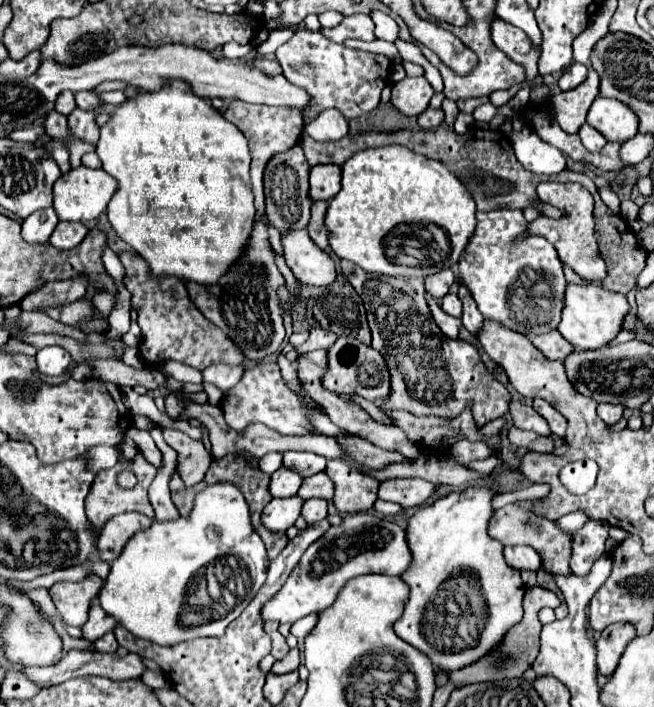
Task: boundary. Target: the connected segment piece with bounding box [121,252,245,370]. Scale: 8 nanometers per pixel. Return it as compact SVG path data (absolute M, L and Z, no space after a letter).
M121 254L121 262L127 270L125 286L133 294L133 308L137 310L137 324L143 330L141 356L149 368L159 368L165 360L177 360L181 364L205 370L217 360L245 360L235 342L223 334L213 322L209 322L187 298L183 282L175 276L153 276L147 262L139 254Z

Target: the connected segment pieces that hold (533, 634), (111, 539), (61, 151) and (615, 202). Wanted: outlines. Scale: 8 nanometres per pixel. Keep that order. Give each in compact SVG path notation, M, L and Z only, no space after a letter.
M529 588L525 592L525 598L523 598L523 606L525 606L525 616L519 624L515 624L509 634L505 636L505 640L501 642L501 646L497 646L493 650L493 654L481 658L479 662L475 662L473 666L467 666L459 672L439 672L437 674L437 686L443 686L445 682L453 682L457 686L465 686L465 684L477 684L477 682L495 682L495 680L503 680L503 678L521 678L523 672L527 668L533 666L537 654L539 654L539 630L541 630L541 622L537 618L537 612L543 608L543 606L551 606L551 608L557 608L561 604L561 600L551 592L551 590L545 590L545 588Z
M125 512L119 516L113 516L101 530L99 538L97 538L97 550L101 560L105 562L113 562L123 546L127 544L127 540L139 532L151 526L151 518L147 518L145 514L139 512Z
M51 140L45 148L51 152L51 156L55 158L55 162L57 162L57 166L59 166L61 172L71 170L71 166L69 166L69 150L59 140Z
M603 186L603 188L599 188L599 196L601 196L601 200L603 200L611 210L619 212L619 204L621 204L621 200L617 198L617 194L613 192L611 186Z

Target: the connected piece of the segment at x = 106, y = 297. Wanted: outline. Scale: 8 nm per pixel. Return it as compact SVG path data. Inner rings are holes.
M97 292L92 302L101 313L102 318L107 319L114 305L113 295L108 292Z

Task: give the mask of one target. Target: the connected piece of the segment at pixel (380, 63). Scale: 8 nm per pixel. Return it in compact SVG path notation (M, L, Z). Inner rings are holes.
M297 30L295 36L275 50L277 62L283 68L283 76L313 96L313 110L321 112L323 108L337 108L347 120L377 108L381 90L389 78L391 62L385 56L349 50L341 44L331 42L321 34L321 30Z

